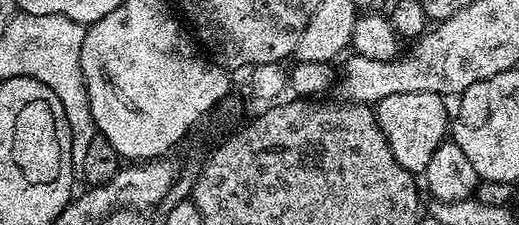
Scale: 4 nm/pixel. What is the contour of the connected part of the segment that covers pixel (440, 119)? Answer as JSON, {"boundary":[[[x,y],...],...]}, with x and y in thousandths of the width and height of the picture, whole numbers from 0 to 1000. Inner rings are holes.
{"boundary":[[[782,409],[767,427],[744,427],[744,444],[723,458],[724,529],[751,640],[751,676],[759,676],[759,711],[775,729],[792,773],[815,778],[817,751],[829,729],[829,693],[859,627],[867,578],[867,480],[854,431],[836,409]]]}

